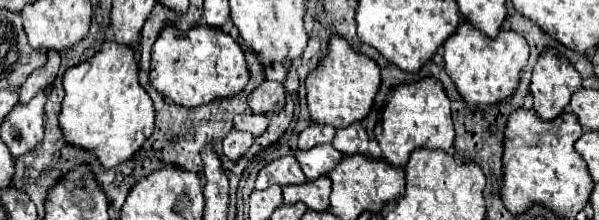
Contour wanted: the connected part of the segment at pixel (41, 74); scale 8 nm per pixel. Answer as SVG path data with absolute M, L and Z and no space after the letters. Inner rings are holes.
M49 50L45 66L41 66L33 74L29 74L29 78L25 80L25 84L21 86L21 90L19 90L19 102L21 104L29 102L39 90L47 90L51 86L53 78L59 72L59 62L61 62L59 52L57 50Z

